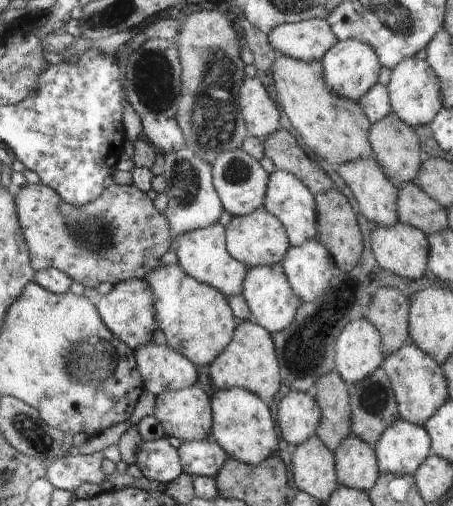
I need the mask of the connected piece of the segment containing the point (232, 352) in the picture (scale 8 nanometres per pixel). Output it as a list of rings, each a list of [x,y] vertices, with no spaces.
[[[238,321],[232,333],[232,343],[208,367],[212,383],[219,389],[246,389],[258,395],[264,403],[273,399],[280,390],[281,375],[274,351],[271,333],[260,325]]]

